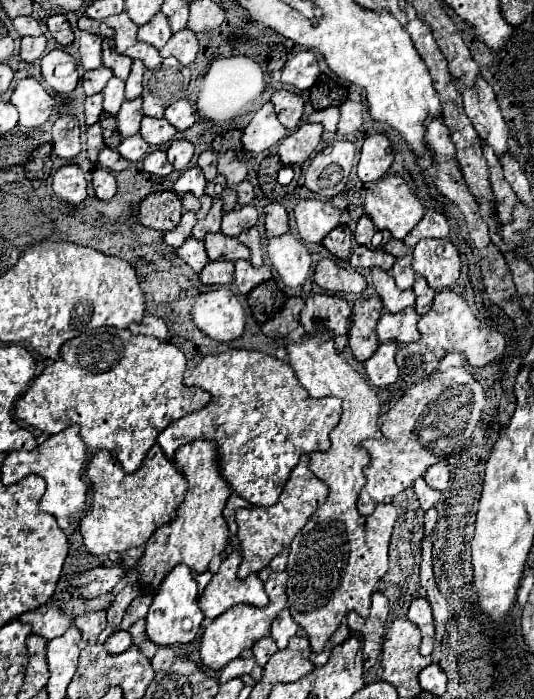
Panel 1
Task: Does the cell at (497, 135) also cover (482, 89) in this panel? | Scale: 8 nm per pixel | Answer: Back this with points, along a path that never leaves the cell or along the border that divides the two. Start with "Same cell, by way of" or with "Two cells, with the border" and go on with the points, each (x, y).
Same cell, by way of (488, 112)

